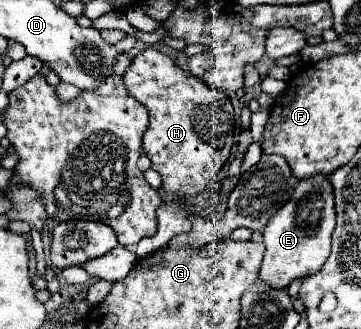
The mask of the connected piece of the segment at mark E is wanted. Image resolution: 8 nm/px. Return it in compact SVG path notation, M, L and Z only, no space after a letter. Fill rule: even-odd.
M312 176L300 180L290 202L284 208L280 208L264 228L266 256L258 272L262 282L276 290L282 290L288 288L298 278L308 278L316 274L320 266L324 266L330 254L334 226L336 226L336 210L330 180L324 176Z

